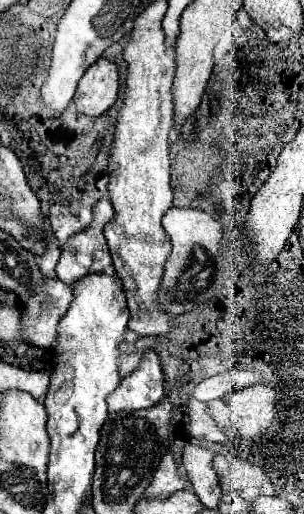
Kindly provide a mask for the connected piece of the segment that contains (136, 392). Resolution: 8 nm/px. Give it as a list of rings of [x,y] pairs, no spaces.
[[[153,350],[143,352],[143,358],[137,368],[119,382],[113,394],[109,394],[109,412],[135,412],[155,406],[165,396],[163,382],[165,378],[159,364],[159,356]]]

